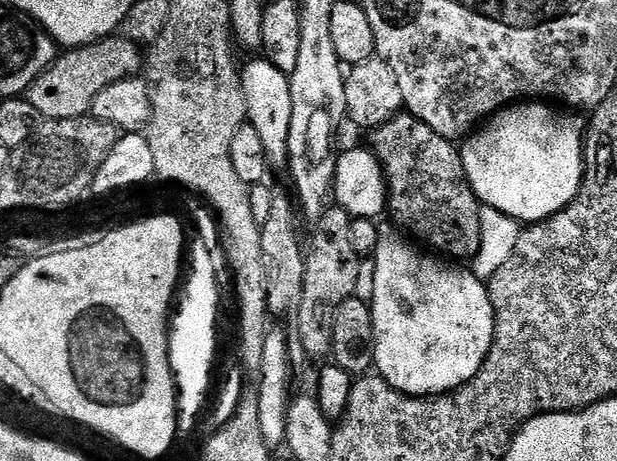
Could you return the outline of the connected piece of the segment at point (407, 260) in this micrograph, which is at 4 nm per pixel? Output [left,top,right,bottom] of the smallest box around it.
[369,223,494,397]

